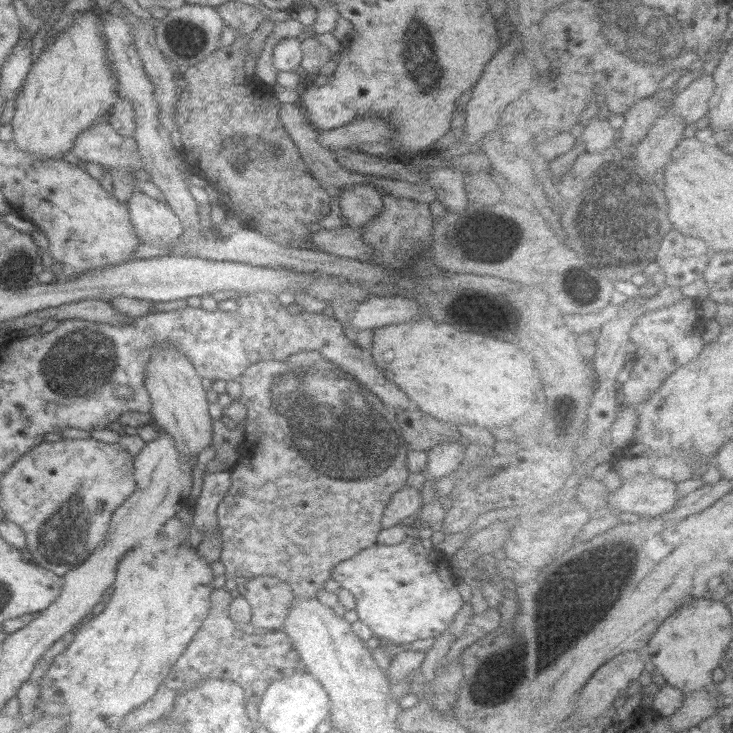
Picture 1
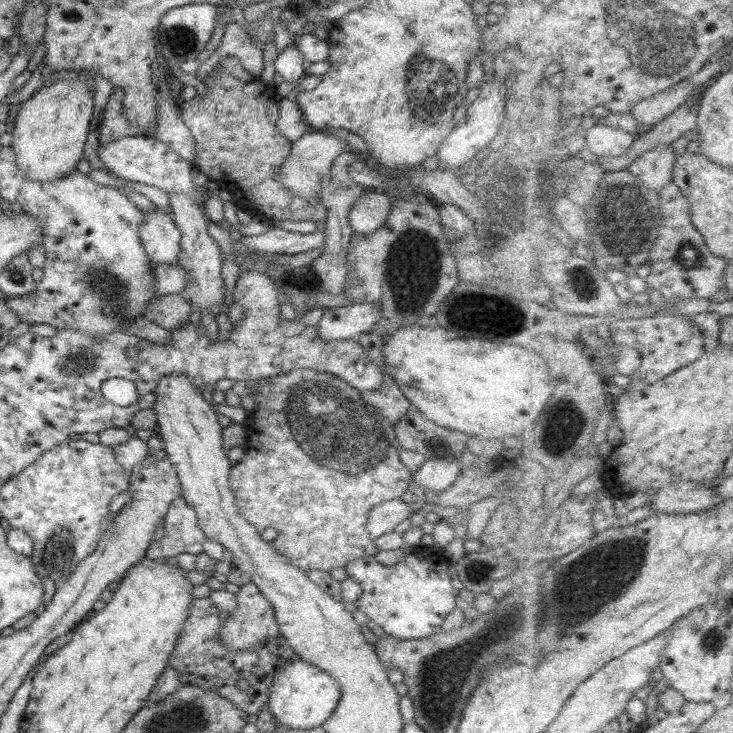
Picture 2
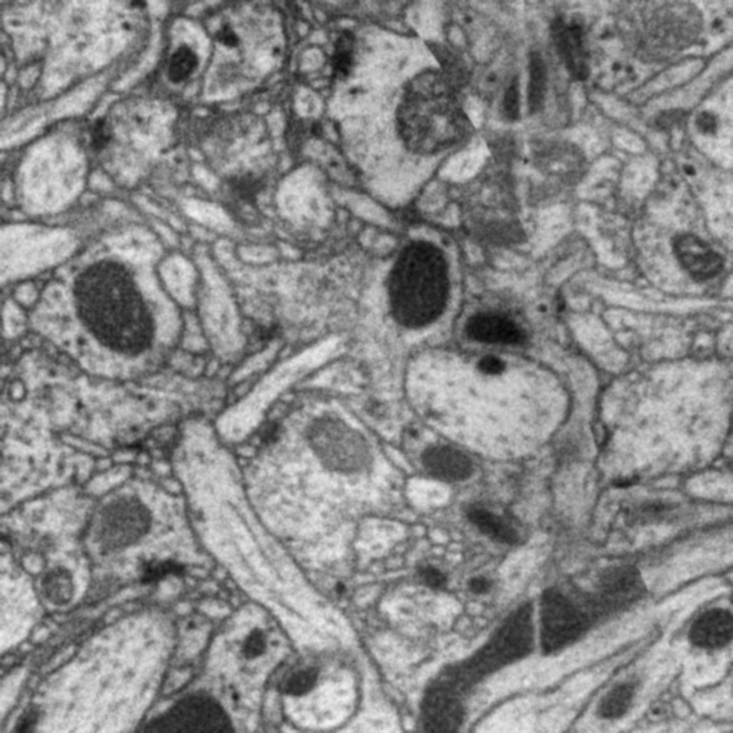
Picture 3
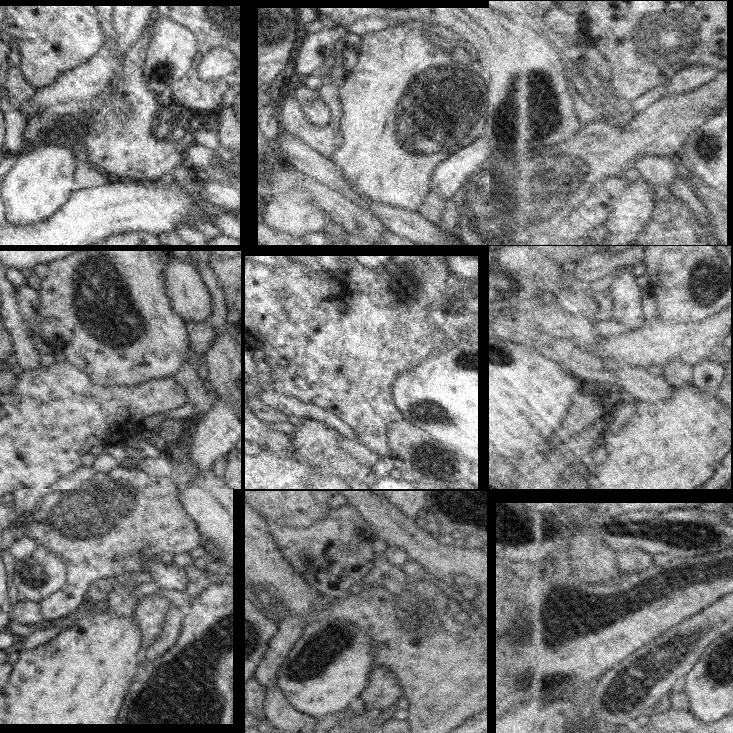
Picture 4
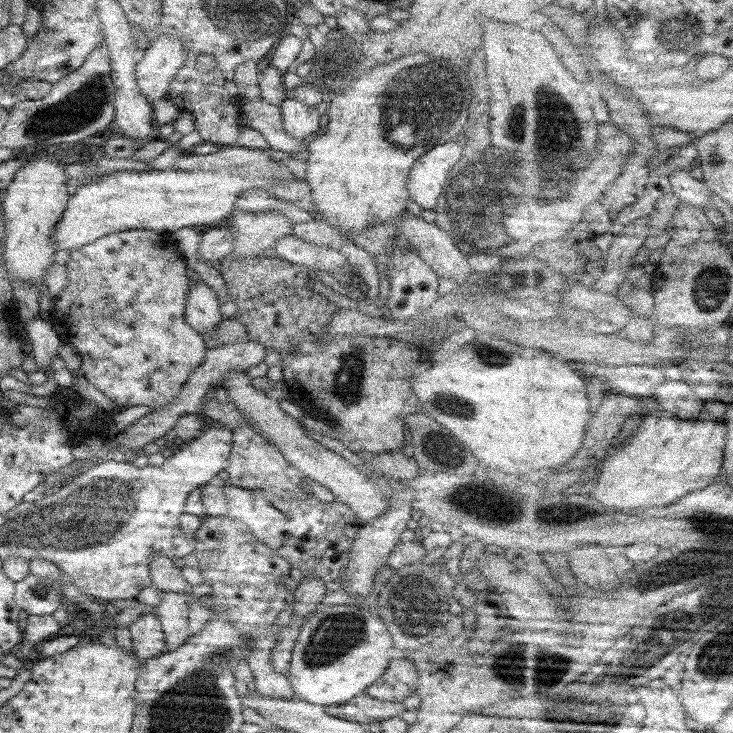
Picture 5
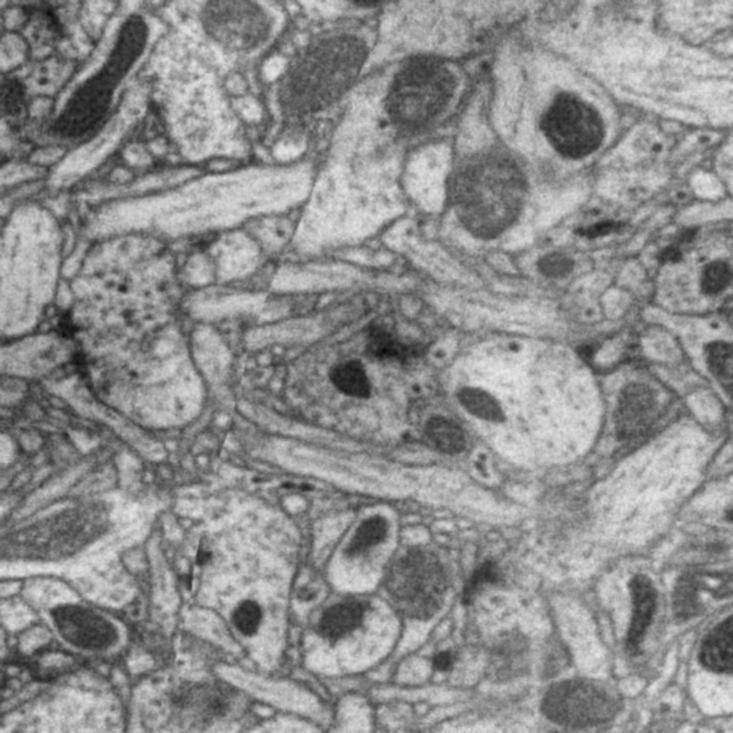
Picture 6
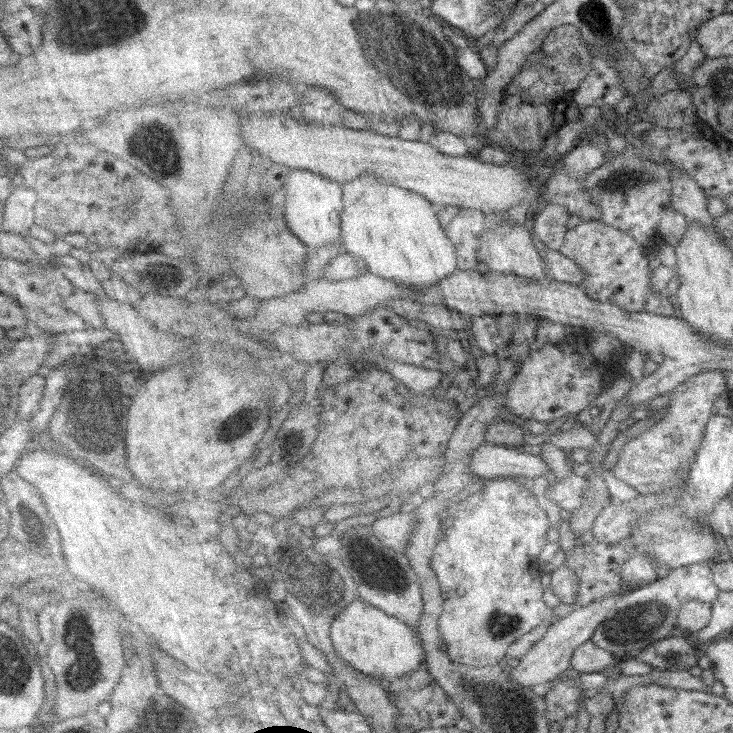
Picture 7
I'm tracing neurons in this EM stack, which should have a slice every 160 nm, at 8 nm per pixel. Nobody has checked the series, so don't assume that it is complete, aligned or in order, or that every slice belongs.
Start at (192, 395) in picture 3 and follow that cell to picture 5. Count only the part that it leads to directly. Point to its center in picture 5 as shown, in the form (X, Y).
(16, 459)

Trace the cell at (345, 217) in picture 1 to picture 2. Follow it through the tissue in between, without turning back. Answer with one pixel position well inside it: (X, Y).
(370, 212)

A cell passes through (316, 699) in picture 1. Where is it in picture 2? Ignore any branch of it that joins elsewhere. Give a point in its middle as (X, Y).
(301, 697)

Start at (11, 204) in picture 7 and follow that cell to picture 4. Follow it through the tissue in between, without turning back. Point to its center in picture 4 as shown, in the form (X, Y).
(662, 171)

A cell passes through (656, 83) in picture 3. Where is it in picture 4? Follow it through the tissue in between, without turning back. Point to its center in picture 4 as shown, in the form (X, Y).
(691, 78)

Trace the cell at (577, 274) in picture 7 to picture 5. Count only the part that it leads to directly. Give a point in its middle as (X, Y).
(216, 243)

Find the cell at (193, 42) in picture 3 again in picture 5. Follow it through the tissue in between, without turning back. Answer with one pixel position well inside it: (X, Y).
(158, 65)

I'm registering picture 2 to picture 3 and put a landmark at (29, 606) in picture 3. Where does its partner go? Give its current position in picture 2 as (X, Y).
(23, 592)

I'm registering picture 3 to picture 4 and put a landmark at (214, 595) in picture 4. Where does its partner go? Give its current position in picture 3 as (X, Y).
(231, 618)

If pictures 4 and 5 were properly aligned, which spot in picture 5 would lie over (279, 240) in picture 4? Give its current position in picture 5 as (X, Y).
(266, 232)

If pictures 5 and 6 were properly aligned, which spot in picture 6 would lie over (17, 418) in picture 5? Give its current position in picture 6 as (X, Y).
(13, 431)

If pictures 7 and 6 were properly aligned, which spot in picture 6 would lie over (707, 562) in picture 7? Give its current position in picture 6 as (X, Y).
(21, 575)

